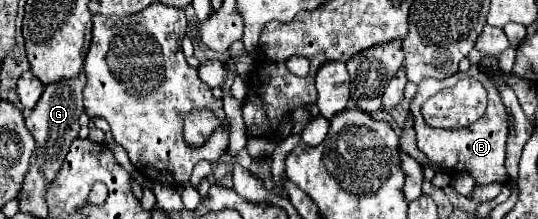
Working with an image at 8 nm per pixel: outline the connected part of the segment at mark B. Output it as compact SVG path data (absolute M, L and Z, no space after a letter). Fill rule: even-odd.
M471 65L471 69L468 71L458 72L444 80L432 78L422 80L421 85L417 85L417 95L411 101L411 111L415 115L417 147L427 155L429 163L441 167L447 173L469 173L479 187L491 185L491 183L505 185L509 181L509 175L507 175L507 169L505 169L505 143L507 143L507 137L509 137L507 109L505 109L495 85L493 85L493 79L479 65ZM466 77L481 81L483 87L487 89L489 105L487 105L485 115L479 121L475 121L473 125L463 127L463 129L433 129L431 125L425 125L425 121L421 117L421 105L423 105L424 100L428 100L439 91L453 87L458 81Z

